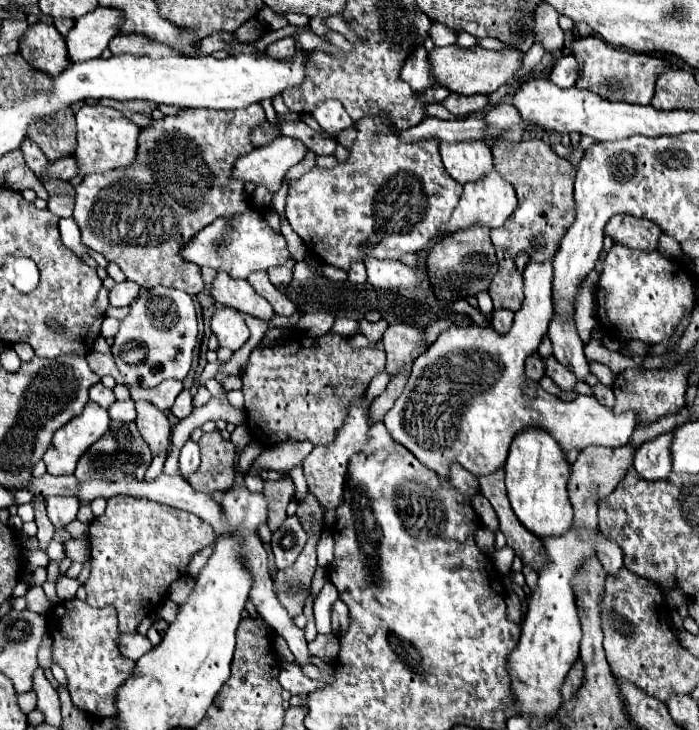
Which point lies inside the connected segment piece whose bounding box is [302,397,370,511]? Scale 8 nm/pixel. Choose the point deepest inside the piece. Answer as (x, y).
(325, 468)

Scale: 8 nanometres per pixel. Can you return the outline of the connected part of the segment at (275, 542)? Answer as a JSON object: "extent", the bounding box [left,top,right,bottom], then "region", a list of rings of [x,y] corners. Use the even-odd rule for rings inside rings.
{"extent":[272,517,308,569],"region":[[[286,517],[286,521],[280,525],[278,531],[272,533],[272,551],[274,551],[274,559],[276,559],[276,567],[278,569],[286,569],[290,567],[296,557],[300,555],[304,543],[306,543],[308,535],[304,531],[304,527],[300,525],[298,517]]]}

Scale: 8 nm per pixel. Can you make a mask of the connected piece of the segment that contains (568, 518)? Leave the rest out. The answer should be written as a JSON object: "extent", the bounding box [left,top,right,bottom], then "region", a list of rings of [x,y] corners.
{"extent":[504,429,572,539],"region":[[[526,429],[512,441],[504,469],[508,499],[520,523],[540,539],[564,535],[572,525],[572,505],[566,491],[570,465],[558,443],[542,429]]]}

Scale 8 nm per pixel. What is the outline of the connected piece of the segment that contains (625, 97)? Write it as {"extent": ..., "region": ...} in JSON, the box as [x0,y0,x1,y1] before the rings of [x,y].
{"extent":[570,37,670,105],"region":[[[578,37],[570,45],[570,49],[580,63],[580,77],[576,81],[576,87],[598,91],[602,99],[610,99],[610,101],[648,105],[654,95],[656,79],[670,69],[670,63],[660,57],[646,55],[646,53],[630,53],[626,49],[612,47],[598,37]]]}

